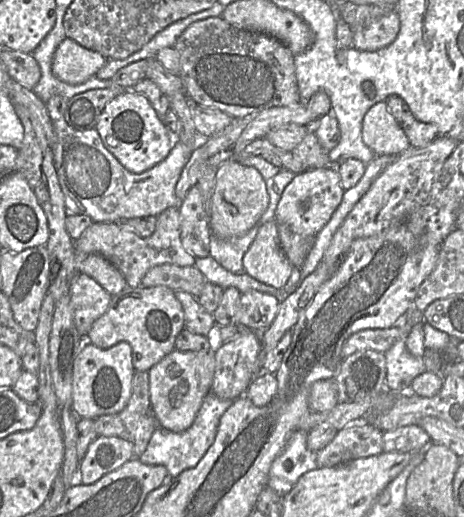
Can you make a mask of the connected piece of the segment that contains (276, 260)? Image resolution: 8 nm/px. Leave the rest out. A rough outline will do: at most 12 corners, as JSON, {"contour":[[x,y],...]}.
{"contour":[[275,220],[263,223],[243,257],[252,278],[284,288],[293,265]]}

